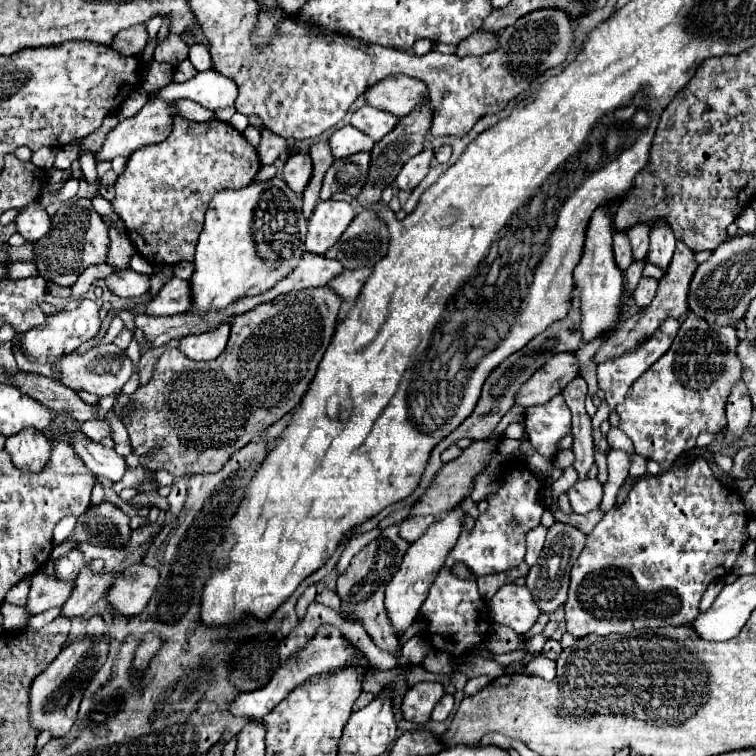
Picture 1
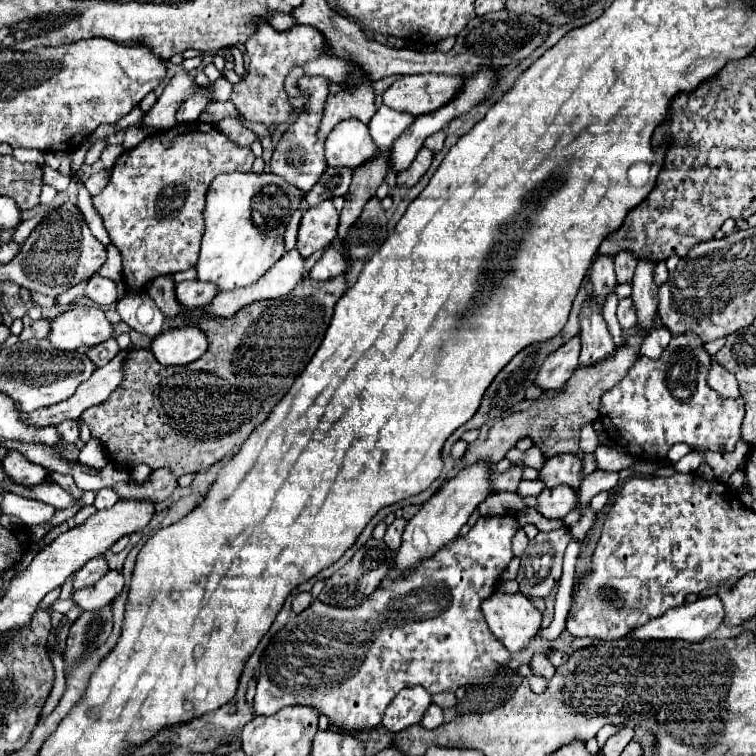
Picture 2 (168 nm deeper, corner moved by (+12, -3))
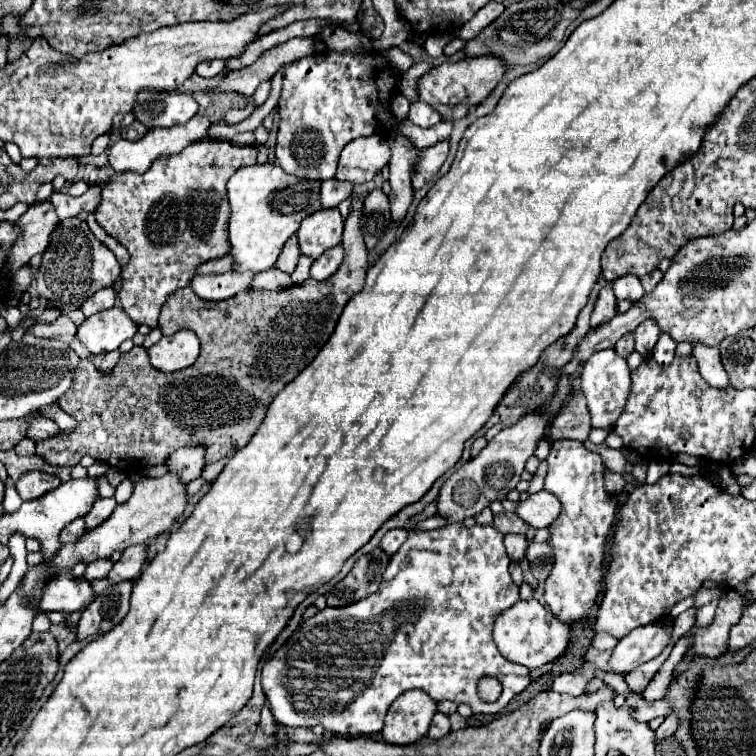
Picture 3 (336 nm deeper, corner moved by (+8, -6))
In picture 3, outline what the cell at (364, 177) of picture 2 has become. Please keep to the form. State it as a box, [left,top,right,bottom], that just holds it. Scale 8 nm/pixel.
[36,196,370,472]

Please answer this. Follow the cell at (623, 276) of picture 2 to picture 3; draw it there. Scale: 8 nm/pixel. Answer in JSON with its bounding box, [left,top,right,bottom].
[612,274,644,302]

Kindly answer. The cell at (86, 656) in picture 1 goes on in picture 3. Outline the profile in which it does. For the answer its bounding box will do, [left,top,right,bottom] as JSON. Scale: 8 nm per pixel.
[76,580,132,640]

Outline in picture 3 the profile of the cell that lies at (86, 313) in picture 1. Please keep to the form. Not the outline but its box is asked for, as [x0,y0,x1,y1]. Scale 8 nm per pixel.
[76,308,136,354]

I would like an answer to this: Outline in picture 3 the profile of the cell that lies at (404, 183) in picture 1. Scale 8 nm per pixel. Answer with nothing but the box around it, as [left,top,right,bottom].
[412,140,448,190]

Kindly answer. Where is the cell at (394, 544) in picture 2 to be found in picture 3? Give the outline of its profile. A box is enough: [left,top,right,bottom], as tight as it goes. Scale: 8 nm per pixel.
[380,528,408,556]

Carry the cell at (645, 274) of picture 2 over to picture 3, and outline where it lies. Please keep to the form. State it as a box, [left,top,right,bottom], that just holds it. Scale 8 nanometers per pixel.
[634,318,660,358]

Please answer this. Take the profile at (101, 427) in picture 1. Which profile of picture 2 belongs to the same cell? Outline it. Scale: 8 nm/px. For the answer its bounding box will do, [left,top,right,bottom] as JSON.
[56,421,80,443]

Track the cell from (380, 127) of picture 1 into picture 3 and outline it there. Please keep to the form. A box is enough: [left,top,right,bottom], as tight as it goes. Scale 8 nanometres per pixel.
[408,102,442,128]

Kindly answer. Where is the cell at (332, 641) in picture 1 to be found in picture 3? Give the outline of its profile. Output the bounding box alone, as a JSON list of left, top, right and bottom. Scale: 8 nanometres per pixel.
[262,524,530,738]

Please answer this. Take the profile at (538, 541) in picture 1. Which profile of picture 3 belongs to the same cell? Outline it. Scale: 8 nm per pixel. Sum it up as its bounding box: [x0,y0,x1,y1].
[504,534,528,560]

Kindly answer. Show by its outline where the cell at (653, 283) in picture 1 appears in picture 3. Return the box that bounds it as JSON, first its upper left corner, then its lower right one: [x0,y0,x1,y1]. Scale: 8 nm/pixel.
[614,332,634,358]

